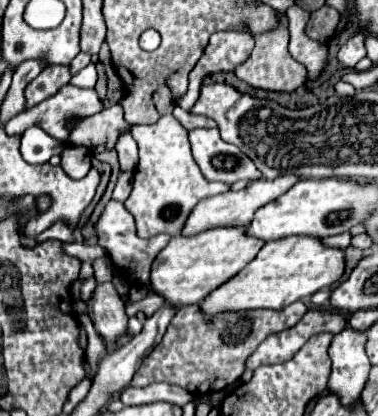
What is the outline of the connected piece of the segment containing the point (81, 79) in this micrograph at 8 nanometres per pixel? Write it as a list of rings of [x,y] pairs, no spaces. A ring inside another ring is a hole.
[[[90,62],[87,67],[72,77],[70,83],[78,87],[95,87],[97,77],[96,66]]]

